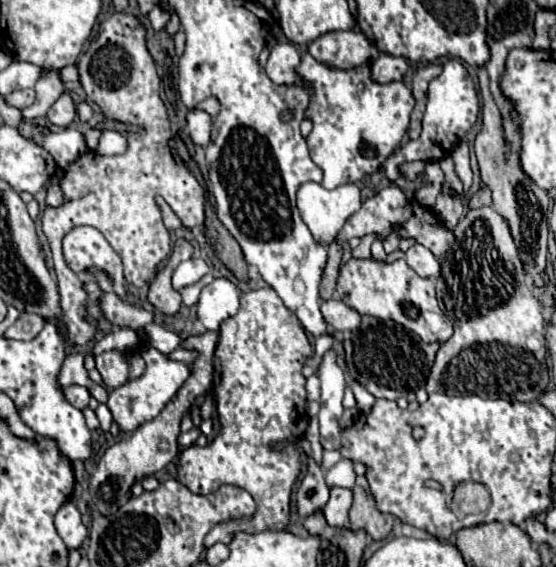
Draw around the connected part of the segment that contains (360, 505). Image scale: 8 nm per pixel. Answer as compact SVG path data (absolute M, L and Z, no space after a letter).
M356 477L356 485L352 489L354 503L350 509L350 531L366 531L372 539L382 541L388 537L394 525L394 517L380 513L374 507L374 499L370 495L370 487L366 477Z

